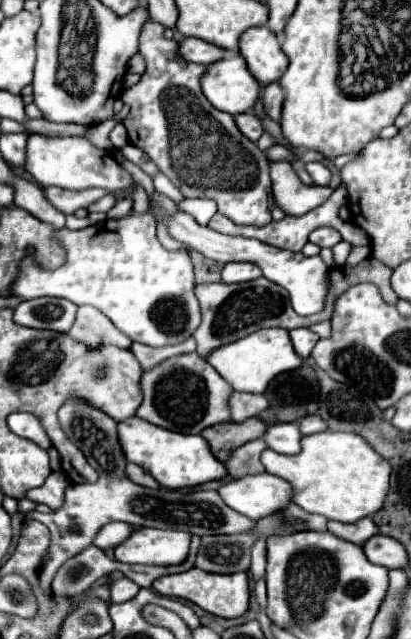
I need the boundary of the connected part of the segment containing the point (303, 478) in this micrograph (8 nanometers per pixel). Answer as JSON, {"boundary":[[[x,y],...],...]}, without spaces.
{"boundary":[[[324,430],[314,436],[304,436],[302,450],[294,456],[266,448],[262,452],[262,464],[266,472],[294,486],[294,504],[310,514],[338,522],[356,522],[378,512],[390,486],[390,464],[364,438],[352,432]]]}

